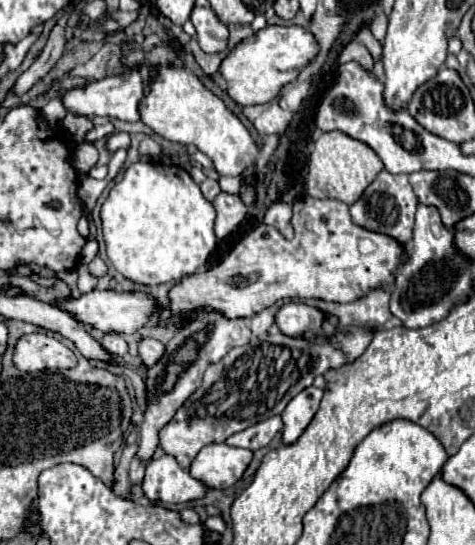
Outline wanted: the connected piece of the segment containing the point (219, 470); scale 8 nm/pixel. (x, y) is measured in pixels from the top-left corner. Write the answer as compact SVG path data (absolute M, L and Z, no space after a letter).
M209 443L199 451L189 471L207 487L227 489L241 479L251 459L251 449L231 447L227 443Z

